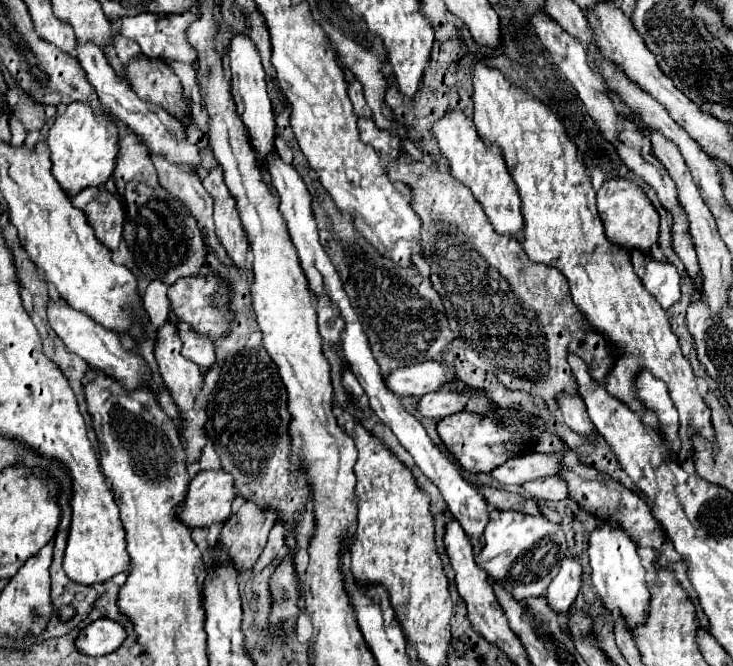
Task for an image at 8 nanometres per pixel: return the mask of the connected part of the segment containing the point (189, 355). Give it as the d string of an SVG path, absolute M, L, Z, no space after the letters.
M177 323L177 333L183 341L181 355L199 367L211 367L215 361L215 351L213 351L213 339L209 335L203 335L189 325Z

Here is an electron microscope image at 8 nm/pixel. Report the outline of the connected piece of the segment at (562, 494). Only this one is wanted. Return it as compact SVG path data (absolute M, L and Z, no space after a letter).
M547 477L547 479L535 479L527 481L521 485L531 497L535 499L545 499L545 501L559 501L567 497L567 487L563 481L557 477Z

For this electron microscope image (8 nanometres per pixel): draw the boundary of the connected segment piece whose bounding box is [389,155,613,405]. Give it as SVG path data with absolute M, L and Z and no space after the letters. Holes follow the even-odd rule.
M401 155L389 167L389 177L393 181L407 183L413 189L413 209L423 221L421 243L425 249L425 259L431 267L431 283L445 305L451 331L463 343L467 361L487 373L493 373L509 391L523 391L545 405L549 401L557 401L563 393L577 395L577 383L567 363L569 353L585 359L589 369L593 369L591 375L595 381L605 383L607 371L613 363L613 351L609 349L607 341L587 325L583 315L573 305L567 279L555 267L531 263L523 247L513 237L495 233L471 191L451 177L447 159L437 157L433 161L437 169L429 169L423 163L413 163ZM487 315L493 315L493 327L487 321Z

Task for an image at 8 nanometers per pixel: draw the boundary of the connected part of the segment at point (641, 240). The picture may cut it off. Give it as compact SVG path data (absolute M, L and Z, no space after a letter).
M629 179L605 181L597 193L597 211L611 243L627 251L643 251L643 255L651 255L651 247L659 239L659 215L637 183Z

